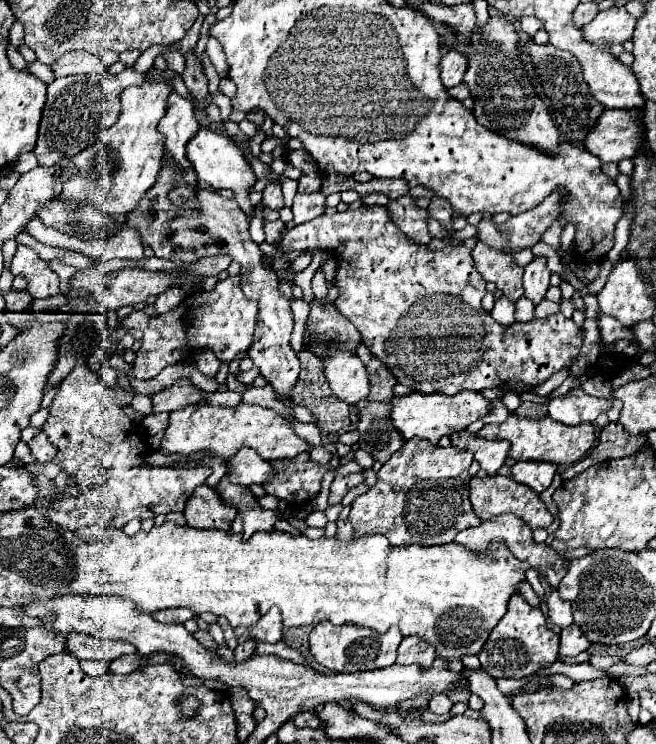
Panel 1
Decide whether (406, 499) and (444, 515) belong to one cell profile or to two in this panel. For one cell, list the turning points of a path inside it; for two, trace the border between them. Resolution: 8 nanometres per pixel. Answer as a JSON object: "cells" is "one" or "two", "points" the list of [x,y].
{"cells":"one","points":[[428,497]]}

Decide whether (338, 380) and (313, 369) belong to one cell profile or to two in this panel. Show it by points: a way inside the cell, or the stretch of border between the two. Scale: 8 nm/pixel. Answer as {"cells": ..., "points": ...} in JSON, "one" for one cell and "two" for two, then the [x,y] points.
{"cells":"two","points":[[322,361],[324,366],[323,372],[326,381],[329,383],[329,388],[331,388],[333,394],[339,400],[346,402],[352,407]]}

